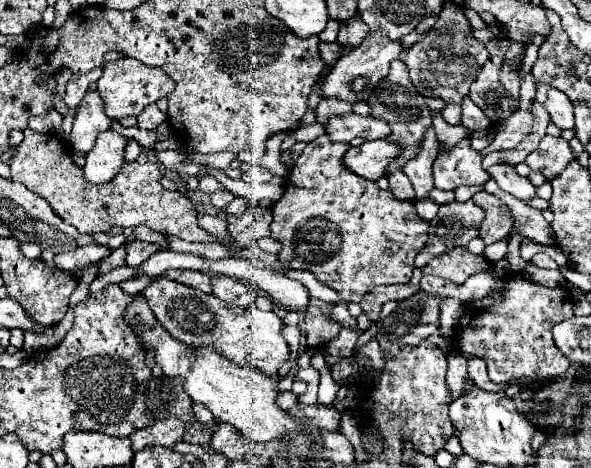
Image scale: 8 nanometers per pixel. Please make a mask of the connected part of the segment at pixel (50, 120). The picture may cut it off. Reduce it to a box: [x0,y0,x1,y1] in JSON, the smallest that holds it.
[29,108,63,132]

